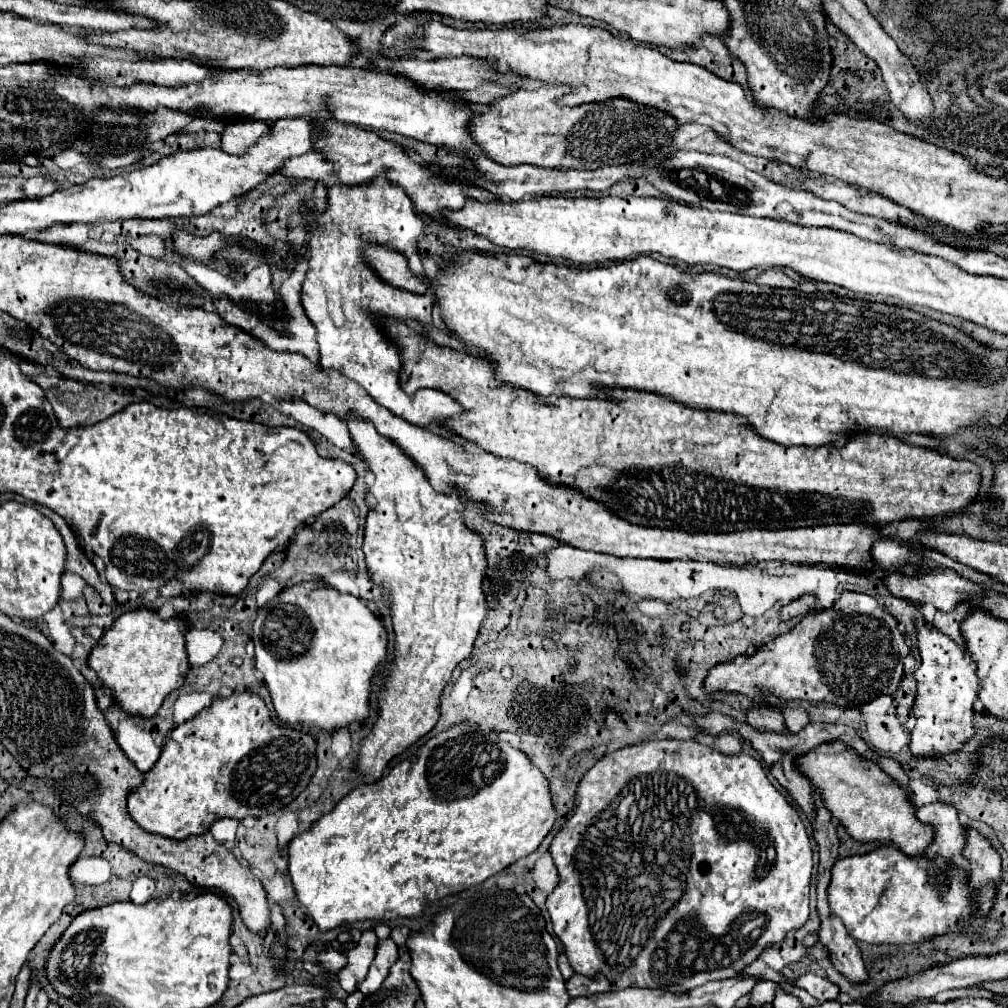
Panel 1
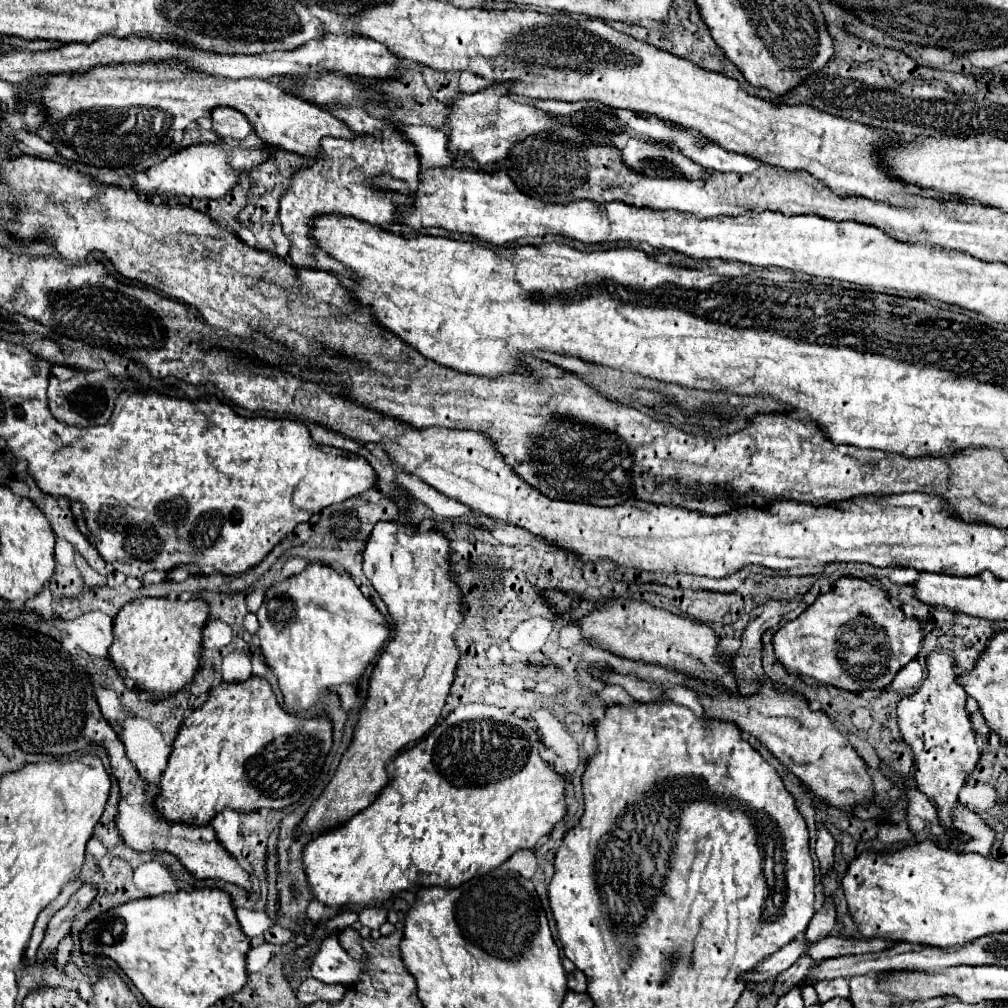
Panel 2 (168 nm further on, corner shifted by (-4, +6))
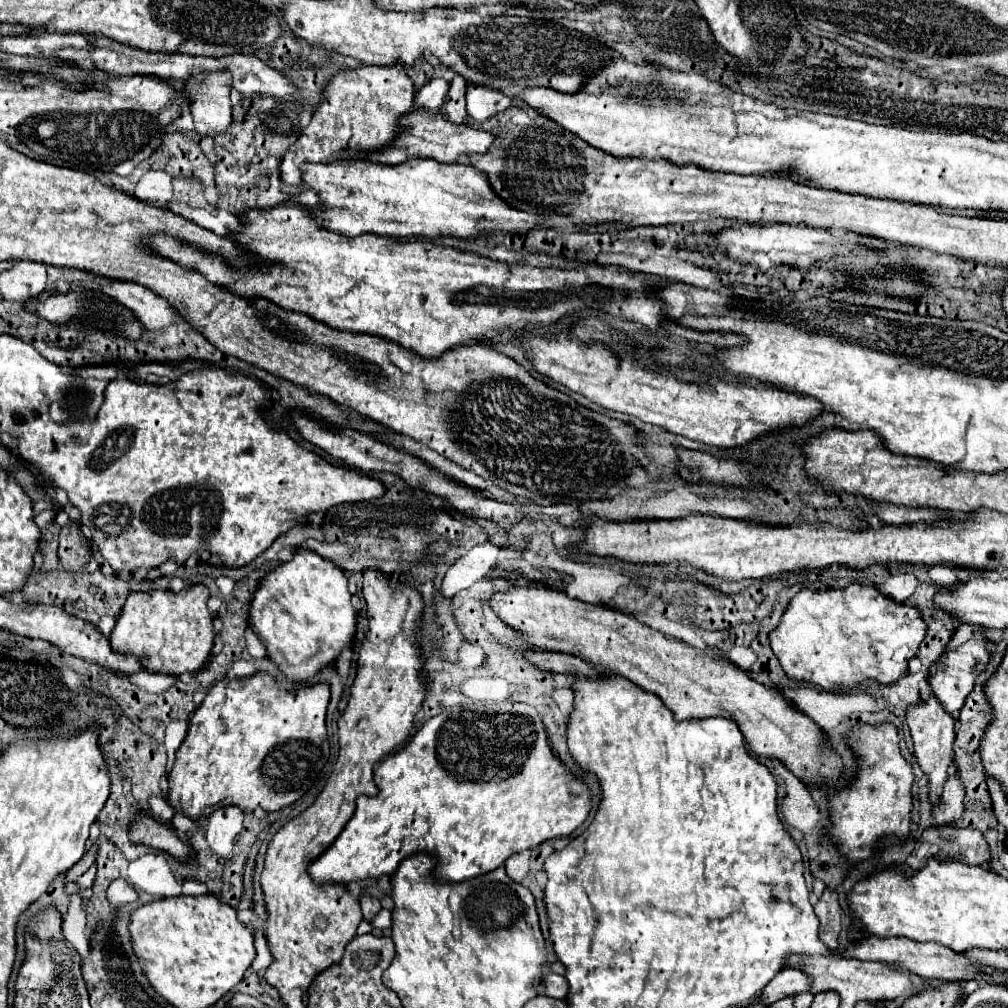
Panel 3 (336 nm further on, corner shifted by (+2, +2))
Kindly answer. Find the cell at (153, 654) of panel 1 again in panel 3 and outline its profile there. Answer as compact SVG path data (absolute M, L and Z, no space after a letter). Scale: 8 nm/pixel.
M202 584L178 594L170 590L132 592L116 618L116 626L110 634L110 646L118 654L138 658L142 668L148 672L170 676L198 672L214 646L212 616L206 608L208 596L208 588Z

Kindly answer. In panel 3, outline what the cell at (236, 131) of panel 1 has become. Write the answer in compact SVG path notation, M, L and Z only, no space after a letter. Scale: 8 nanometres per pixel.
M214 72L202 76L202 80L186 82L190 96L194 96L194 108L190 108L196 132L202 136L216 136L232 126L230 104L230 76Z

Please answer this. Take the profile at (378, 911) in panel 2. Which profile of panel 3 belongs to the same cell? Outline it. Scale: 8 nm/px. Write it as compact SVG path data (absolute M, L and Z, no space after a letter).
M362 896L360 898L360 908L362 908L362 916L366 922L372 922L374 916L380 912L380 900L372 898L372 896Z

